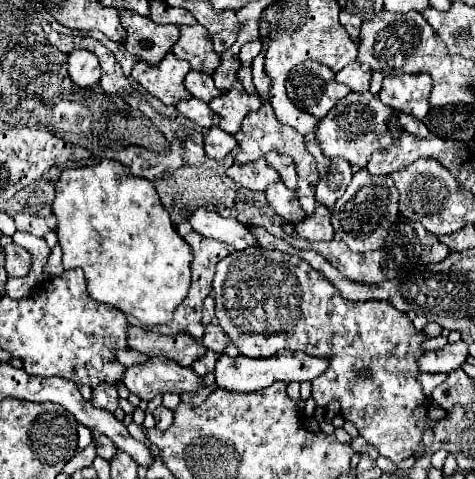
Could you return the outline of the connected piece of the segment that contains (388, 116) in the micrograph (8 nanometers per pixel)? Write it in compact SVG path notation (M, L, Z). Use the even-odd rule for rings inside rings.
M370 91L350 93L344 99L340 99L340 103L336 103L336 107L332 107L332 111L328 111L324 119L320 119L316 127L316 141L320 143L326 157L342 157L350 165L366 167L372 153L386 151L388 147L392 147L392 143L396 143L396 139L400 137L400 129L402 125L398 121L396 109L380 103L378 95ZM338 141L342 143L342 149L338 149Z

